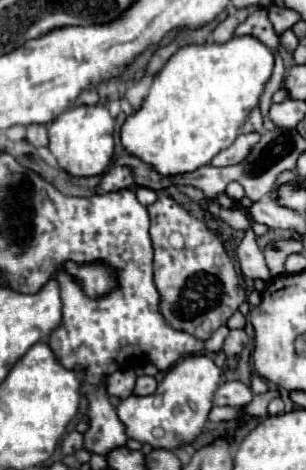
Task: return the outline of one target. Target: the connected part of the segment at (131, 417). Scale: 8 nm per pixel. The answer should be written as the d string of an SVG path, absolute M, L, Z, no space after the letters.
M193 354L181 358L173 368L169 368L157 386L157 392L141 398L129 396L117 406L117 416L125 424L127 438L141 444L151 444L153 448L175 450L181 444L191 442L207 422L207 414L213 406L213 392L219 386L221 370L205 354Z

